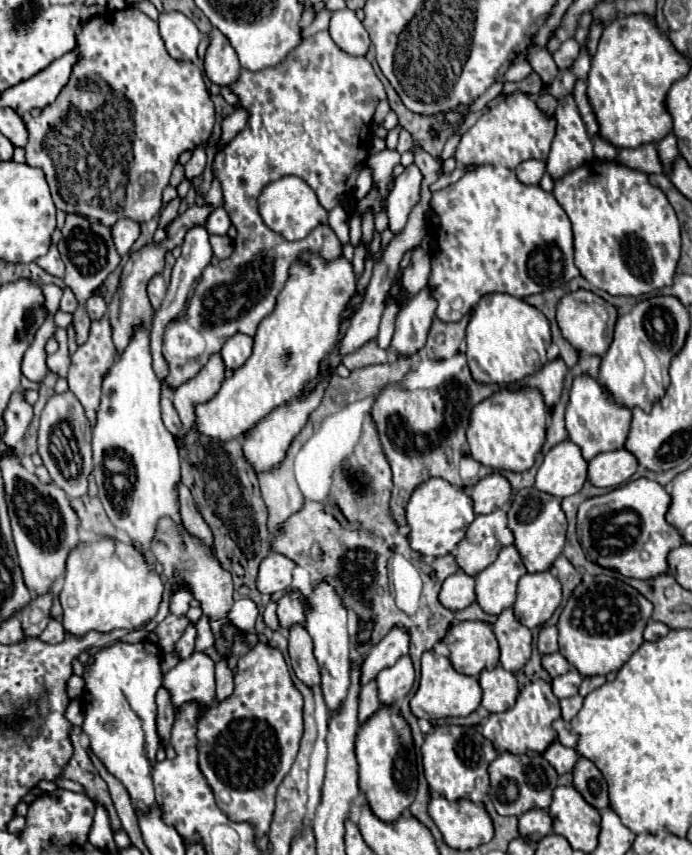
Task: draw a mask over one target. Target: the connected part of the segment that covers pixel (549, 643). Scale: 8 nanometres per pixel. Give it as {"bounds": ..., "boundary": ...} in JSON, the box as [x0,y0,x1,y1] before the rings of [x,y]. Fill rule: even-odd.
{"bounds":[538,627,558,655],"boundary":[[[542,627],[540,629],[538,651],[540,651],[540,655],[548,655],[548,653],[558,651],[558,629],[556,627]]]}

